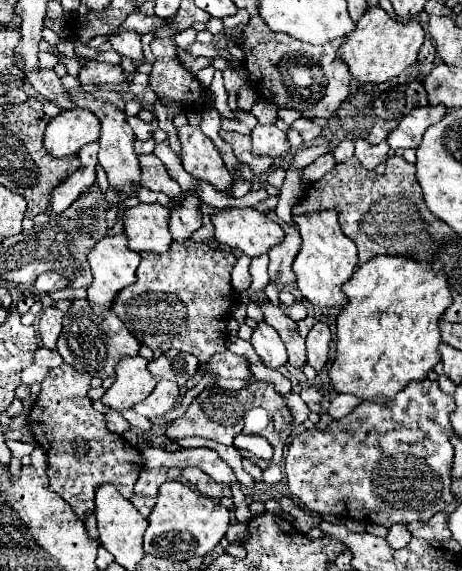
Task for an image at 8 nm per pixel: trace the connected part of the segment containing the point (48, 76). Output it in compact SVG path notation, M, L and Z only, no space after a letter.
M37 70L29 74L29 82L33 84L33 88L49 102L55 102L61 110L71 110L77 108L75 102L71 102L69 94L65 94L65 88L61 86L61 80L57 78L57 74L51 70Z

